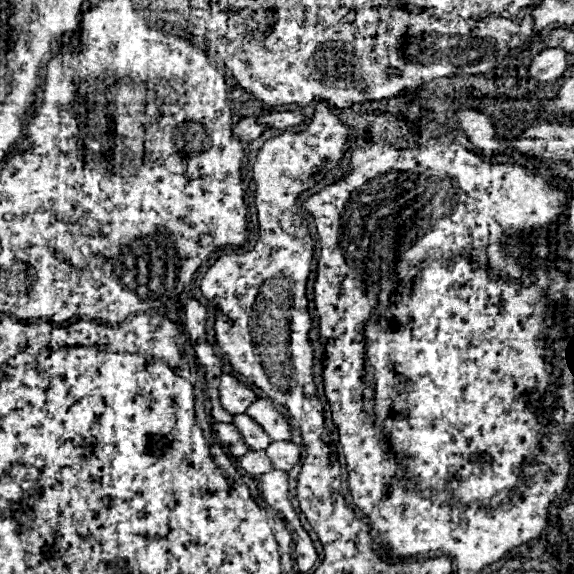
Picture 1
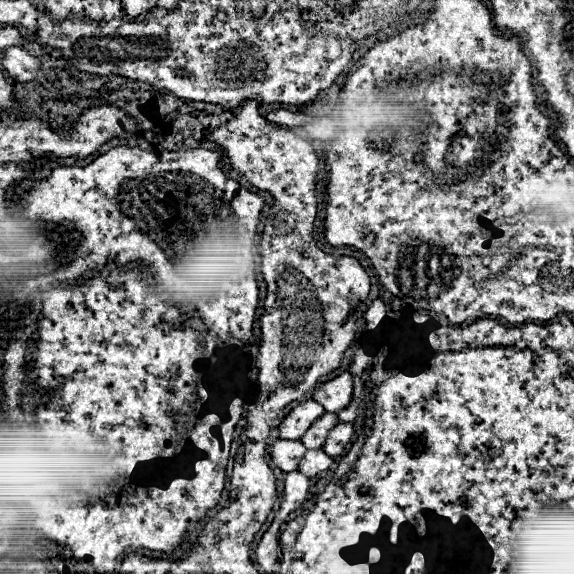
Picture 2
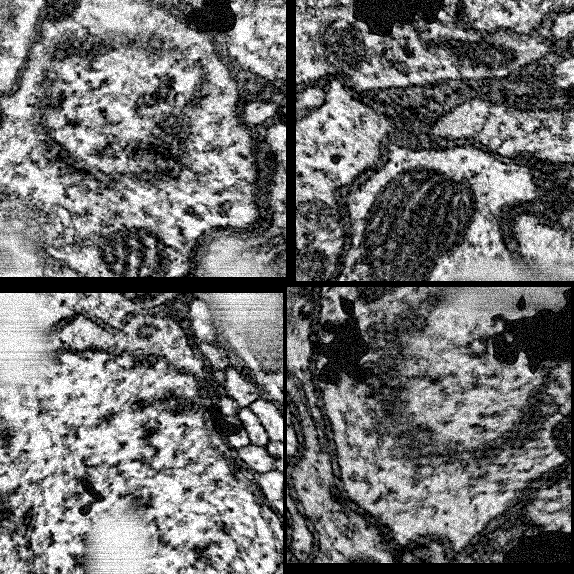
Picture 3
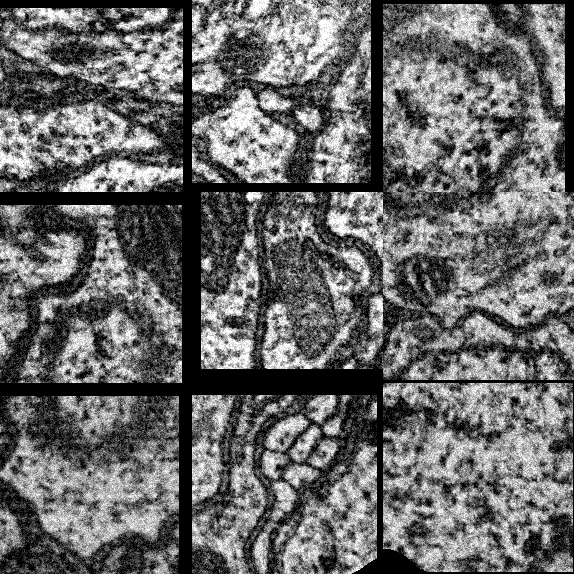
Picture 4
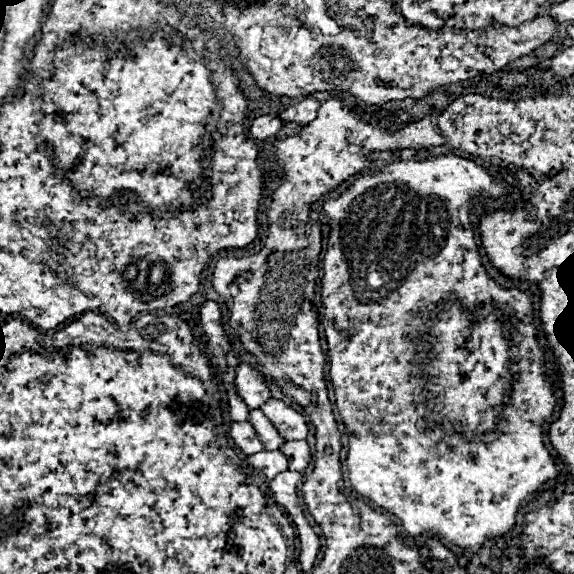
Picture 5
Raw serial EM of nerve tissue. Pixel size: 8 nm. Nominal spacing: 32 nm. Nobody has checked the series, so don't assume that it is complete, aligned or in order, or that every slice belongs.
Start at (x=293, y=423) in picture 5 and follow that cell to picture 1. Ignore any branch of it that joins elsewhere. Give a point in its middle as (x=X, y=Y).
(x=262, y=413)

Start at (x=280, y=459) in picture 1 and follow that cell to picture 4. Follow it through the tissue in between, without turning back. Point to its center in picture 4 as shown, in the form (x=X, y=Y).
(x=273, y=462)

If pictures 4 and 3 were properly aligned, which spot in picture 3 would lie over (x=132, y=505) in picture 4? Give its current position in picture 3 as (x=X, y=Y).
(x=421, y=501)

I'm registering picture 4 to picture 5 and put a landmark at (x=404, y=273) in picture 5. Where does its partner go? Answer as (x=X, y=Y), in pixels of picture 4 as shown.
(x=161, y=285)

